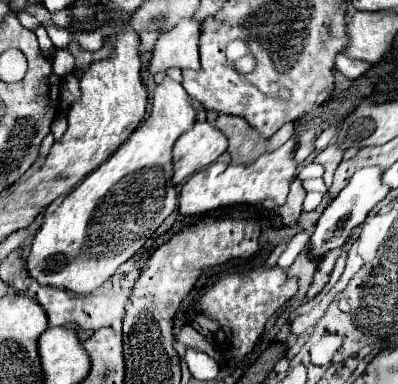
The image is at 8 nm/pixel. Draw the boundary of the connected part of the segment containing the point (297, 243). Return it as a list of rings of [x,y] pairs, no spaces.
[[[302,229],[302,231],[298,231],[298,233],[292,237],[292,241],[286,245],[284,253],[278,257],[278,267],[280,267],[282,271],[288,271],[290,265],[296,261],[298,253],[306,249],[306,237],[310,237],[310,235],[308,235],[308,231]]]

